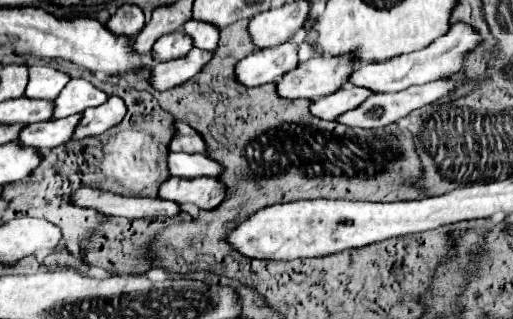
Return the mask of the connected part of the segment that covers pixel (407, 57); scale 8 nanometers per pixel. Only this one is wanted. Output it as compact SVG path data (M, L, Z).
M456 22L444 36L440 36L438 40L434 40L430 46L416 50L416 52L408 52L408 54L400 54L394 56L390 60L384 62L370 62L370 64L358 64L354 68L354 72L350 74L350 84L354 86L362 86L362 88L370 88L374 94L384 94L384 92L398 92L404 90L412 84L426 84L430 80L440 80L444 76L450 76L454 72L460 70L464 56L474 50L480 42L480 36L464 22Z

